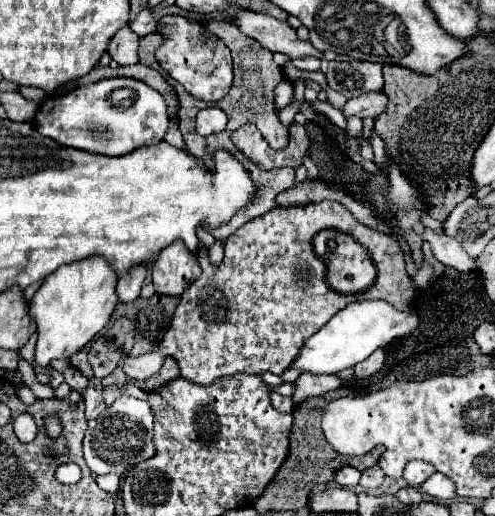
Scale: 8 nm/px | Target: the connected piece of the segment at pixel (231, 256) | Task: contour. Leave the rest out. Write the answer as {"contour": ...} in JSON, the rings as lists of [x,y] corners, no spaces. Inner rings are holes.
{"contour":[[[320,200],[320,202],[310,202],[304,206],[286,206],[286,208],[280,206],[266,212],[264,216],[258,216],[246,222],[232,236],[226,238],[226,252],[220,266],[210,264],[208,250],[202,246],[202,242],[198,242],[196,256],[202,266],[202,274],[182,294],[180,304],[174,312],[172,324],[162,338],[162,344],[148,354],[128,356],[122,366],[126,376],[134,380],[150,378],[154,372],[160,370],[160,358],[166,358],[168,354],[178,362],[184,378],[202,386],[212,384],[220,376],[238,374],[238,372],[284,374],[284,370],[288,370],[290,364],[296,360],[302,344],[306,344],[306,340],[314,332],[318,332],[338,310],[342,310],[350,302],[378,298],[378,300],[390,302],[398,310],[408,310],[416,292],[406,272],[404,256],[398,242],[388,234],[370,230],[364,224],[360,224],[350,214],[350,210],[336,200]],[[324,228],[336,228],[340,232],[350,234],[354,240],[360,240],[360,244],[370,252],[370,258],[376,258],[378,276],[376,276],[376,282],[368,290],[358,292],[358,294],[338,294],[326,284],[326,278],[324,278],[326,266],[312,250],[314,234],[318,234]]]}

